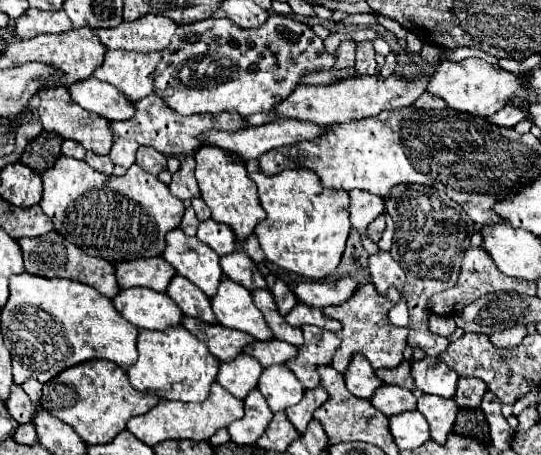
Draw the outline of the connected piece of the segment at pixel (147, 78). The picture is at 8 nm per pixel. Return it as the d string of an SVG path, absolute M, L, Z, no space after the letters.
M105 53L105 61L93 77L113 85L127 101L151 95L159 53Z

